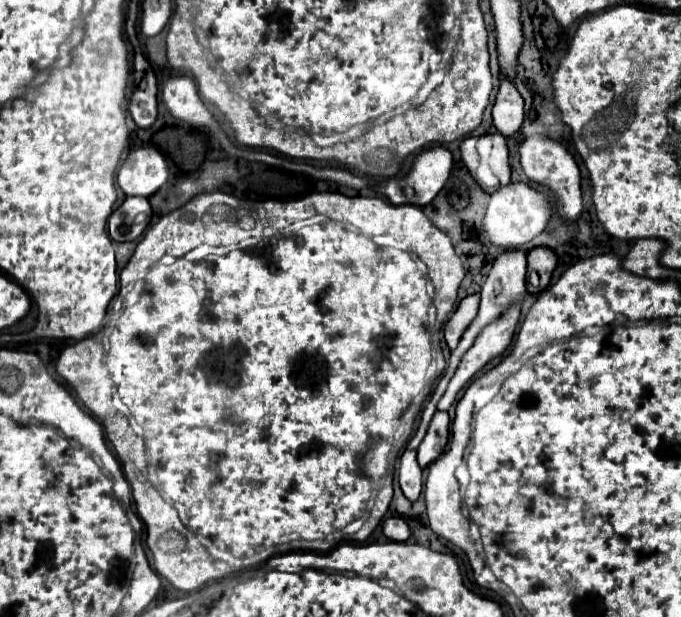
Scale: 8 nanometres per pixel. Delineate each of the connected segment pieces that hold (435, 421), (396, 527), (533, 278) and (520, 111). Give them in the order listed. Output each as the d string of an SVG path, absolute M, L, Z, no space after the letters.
M436 411L436 415L432 417L432 423L426 431L426 437L422 439L420 447L418 447L418 463L420 467L428 467L432 461L438 459L438 455L444 451L446 443L448 443L448 425L450 425L450 417L446 411Z
M390 517L384 521L384 535L392 541L406 541L410 537L408 523L402 517Z
M534 247L528 251L528 279L526 279L528 293L538 295L548 287L556 263L558 263L556 253L550 247Z
M500 75L500 89L492 107L492 117L498 133L504 137L514 135L524 121L524 99L520 97L514 83L508 83L504 75Z

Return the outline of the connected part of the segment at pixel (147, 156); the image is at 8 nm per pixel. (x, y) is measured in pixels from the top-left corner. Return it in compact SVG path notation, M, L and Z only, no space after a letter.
M136 147L118 171L118 185L126 195L154 195L168 179L170 167L158 147Z

